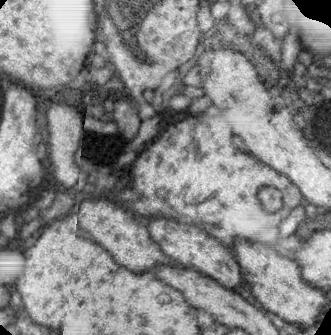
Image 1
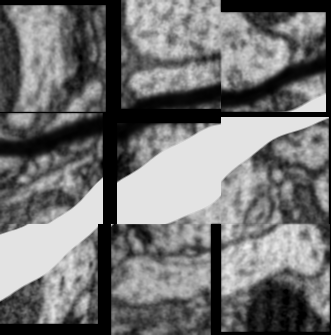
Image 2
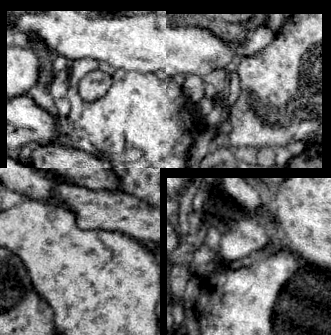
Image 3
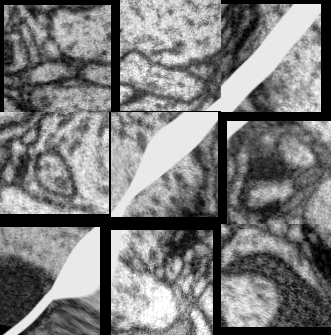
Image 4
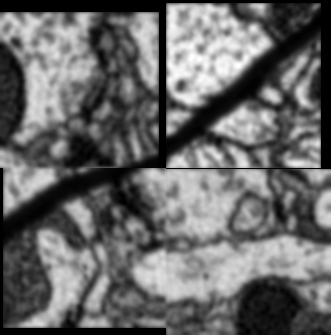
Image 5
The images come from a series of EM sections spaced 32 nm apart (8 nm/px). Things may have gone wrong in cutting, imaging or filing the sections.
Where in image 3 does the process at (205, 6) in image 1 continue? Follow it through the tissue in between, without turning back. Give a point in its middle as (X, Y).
(261, 36)

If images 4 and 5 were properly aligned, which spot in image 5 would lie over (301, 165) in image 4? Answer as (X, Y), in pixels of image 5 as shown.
(63, 159)

